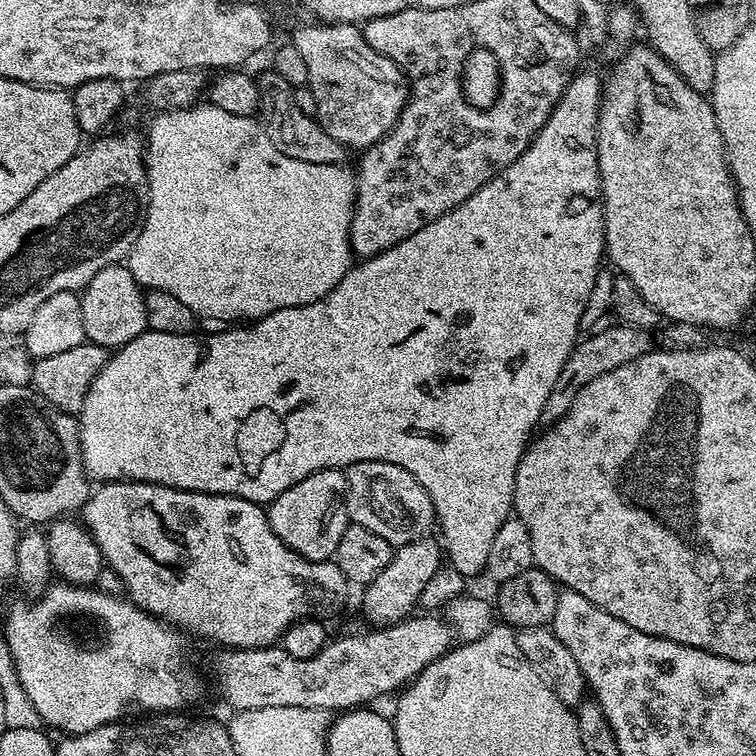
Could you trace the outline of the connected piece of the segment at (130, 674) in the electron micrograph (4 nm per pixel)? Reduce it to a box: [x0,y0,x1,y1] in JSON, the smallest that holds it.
[2,582,200,736]

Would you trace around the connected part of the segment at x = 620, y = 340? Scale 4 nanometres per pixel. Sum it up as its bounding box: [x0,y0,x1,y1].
[541,322,654,426]

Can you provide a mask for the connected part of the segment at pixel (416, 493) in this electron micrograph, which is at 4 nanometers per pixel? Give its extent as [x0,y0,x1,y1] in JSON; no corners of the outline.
[346,462,436,546]

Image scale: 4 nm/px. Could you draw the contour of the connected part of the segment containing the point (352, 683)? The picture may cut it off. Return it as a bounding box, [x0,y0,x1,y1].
[212,614,454,714]

